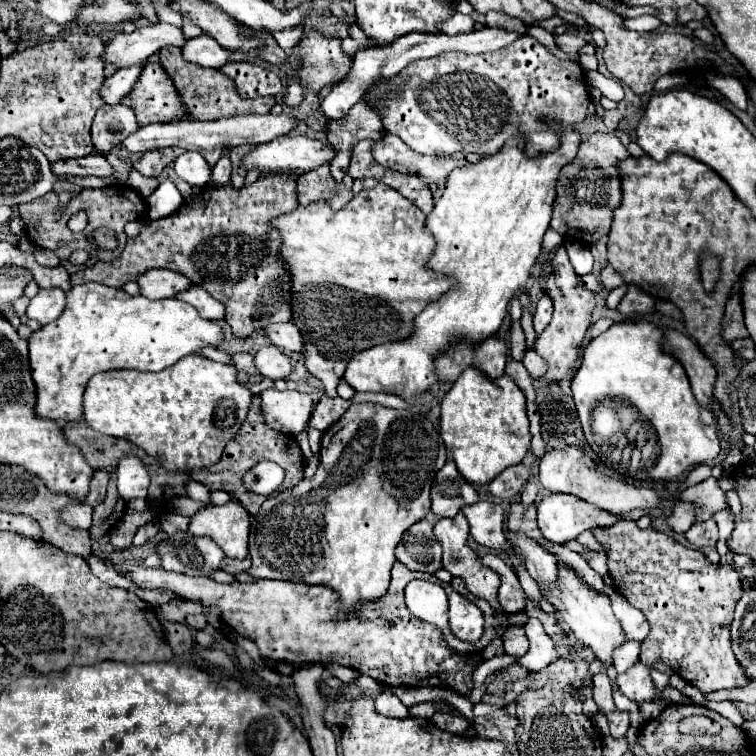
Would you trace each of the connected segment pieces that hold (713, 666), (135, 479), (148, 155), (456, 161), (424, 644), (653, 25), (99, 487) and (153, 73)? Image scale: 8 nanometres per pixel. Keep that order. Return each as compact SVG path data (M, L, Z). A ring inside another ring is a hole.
M620 519L608 527L592 529L596 541L604 547L608 557L608 575L612 577L614 589L632 607L640 609L650 623L650 633L642 643L640 661L648 667L654 663L664 663L686 683L698 687L702 693L712 693L720 689L746 687L750 681L744 677L744 669L736 661L730 645L730 623L734 615L734 605L742 593L742 579L738 581L738 571L732 565L712 565L706 555L698 549L690 549L672 537L648 527L640 529L634 521Z
M132 453L120 457L116 465L116 475L118 475L118 493L120 497L124 497L124 501L146 497L150 481L146 465L142 463L140 457Z
M162 147L162 149L154 149L154 151L146 151L144 155L140 155L140 159L136 159L134 167L138 173L142 173L144 177L160 177L160 173L176 159L174 149L172 147Z
M386 135L374 147L374 159L380 165L386 165L400 173L412 173L428 183L438 183L448 179L452 169L464 167L468 161L464 155L450 155L450 157L428 157L422 153L412 151L400 137Z
M398 561L392 567L392 581L384 597L380 597L374 603L362 605L352 611L346 619L336 621L336 611L338 611L338 595L332 589L318 587L318 585L302 585L302 583L290 583L290 581L270 581L270 579L258 579L254 583L218 583L210 577L188 577L184 573L176 571L166 571L160 567L146 567L146 565L130 565L124 569L124 575L130 577L140 589L158 589L158 591L172 591L182 599L200 603L200 605L216 605L222 611L222 621L230 625L236 633L246 635L252 639L260 655L264 659L272 659L276 663L290 663L290 665L314 665L314 663L340 663L346 667L356 669L360 675L368 675L384 685L404 685L404 687L454 687L462 695L466 689L472 689L472 671L474 667L466 663L466 657L460 653L454 653L452 649L446 647L440 629L428 623L420 623L416 617L412 617L406 609L404 603L404 587L412 579L426 579L436 583L436 577L430 573L416 573L410 571L408 567L400 565ZM386 621L392 621L388 627Z
M642 15L642 17L636 17L636 19L624 19L624 27L626 29L632 29L632 31L654 31L662 25L662 21L658 17L650 17L650 15Z
M96 471L94 477L92 477L92 483L90 483L90 499L86 497L84 501L90 501L92 507L96 507L98 503L104 501L104 495L106 495L106 485L108 485L108 475L104 471ZM102 475L102 477L98 477Z
M146 63L136 87L122 101L138 119L138 125L168 123L188 117L178 89L160 63Z

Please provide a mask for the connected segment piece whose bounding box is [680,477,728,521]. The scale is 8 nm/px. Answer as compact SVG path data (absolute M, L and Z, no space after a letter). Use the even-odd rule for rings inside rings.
M708 477L704 481L700 481L698 485L692 485L688 489L684 489L680 493L680 499L684 501L692 501L696 505L700 505L700 513L696 521L706 521L710 519L716 511L728 509L728 501L726 501L726 491L716 483L714 477Z

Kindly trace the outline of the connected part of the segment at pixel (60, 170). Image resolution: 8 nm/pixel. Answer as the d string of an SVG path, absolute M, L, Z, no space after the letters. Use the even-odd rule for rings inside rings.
M94 153L82 159L68 159L52 163L52 171L60 177L64 175L96 175L96 177L112 177L114 167L104 159L104 155Z

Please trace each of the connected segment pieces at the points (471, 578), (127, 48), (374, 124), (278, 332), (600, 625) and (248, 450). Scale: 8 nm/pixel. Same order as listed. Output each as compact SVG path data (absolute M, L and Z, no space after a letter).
M458 513L452 519L438 519L434 523L434 533L436 533L436 541L440 541L440 547L442 547L442 567L446 571L450 571L452 575L460 575L460 577L464 575L464 579L468 583L468 589L476 597L488 597L488 601L496 603L498 601L496 593L498 593L498 587L500 587L500 579L498 579L498 575L492 569L484 567L476 559L476 555L472 553L472 549L466 545L466 539L470 535L470 525L468 525L466 517L462 513Z
M140 25L134 33L118 33L114 39L110 39L104 51L104 61L116 63L118 67L128 67L144 63L150 55L166 45L184 47L186 41L188 39L184 37L182 29L176 25Z
M368 101L356 103L344 119L330 121L328 141L336 149L336 157L330 163L332 177L336 181L344 179L344 175L348 171L350 153L360 139L366 139L366 137L380 139L384 135L386 135L386 129L382 125L382 117L376 111L376 107L370 105Z
M276 323L276 325L268 325L268 329L264 329L266 339L276 345L282 351L302 351L302 335L298 331L298 327L294 323Z
M558 563L558 583L556 583L556 589L544 587L544 595L560 611L564 625L574 633L574 637L584 647L590 647L594 651L596 659L602 665L612 665L614 663L612 655L624 643L626 635L622 631L622 623L612 613L610 597L606 593L600 593L600 591L594 591L594 589L586 587L584 581L580 577L576 577L576 573L572 569L564 567L562 563Z
M254 395L244 425L240 427L240 431L236 433L236 437L234 437L232 441L228 441L228 445L226 445L220 461L214 463L214 465L210 465L210 467L206 467L206 469L194 469L194 471L190 471L190 477L192 477L194 481L206 485L210 491L222 489L222 491L230 493L234 499L246 497L248 501L246 501L244 507L246 507L246 511L248 511L250 515L254 515L254 513L260 509L260 497L258 497L258 495L248 497L248 495L246 495L248 491L244 491L244 487L242 487L242 475L244 475L244 471L246 471L248 467L256 465L256 463L262 461L262 459L274 461L274 463L278 463L278 465L286 471L286 481L282 483L282 487L280 487L278 491L290 489L292 485L296 485L296 483L302 479L302 473L304 473L304 455L302 455L298 443L296 443L294 439L290 439L288 435L270 429L270 427L264 423L264 415L262 415L262 409L260 409L260 395Z

